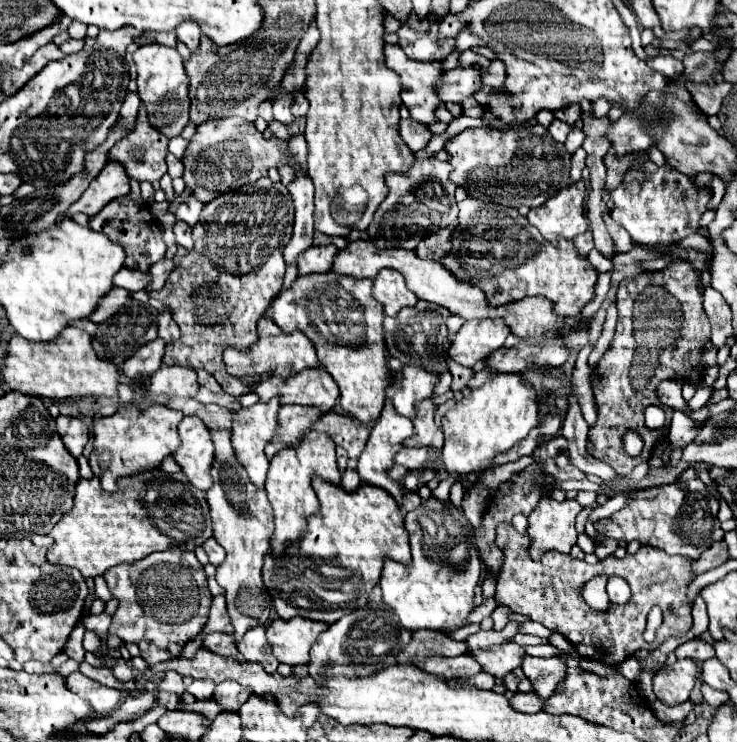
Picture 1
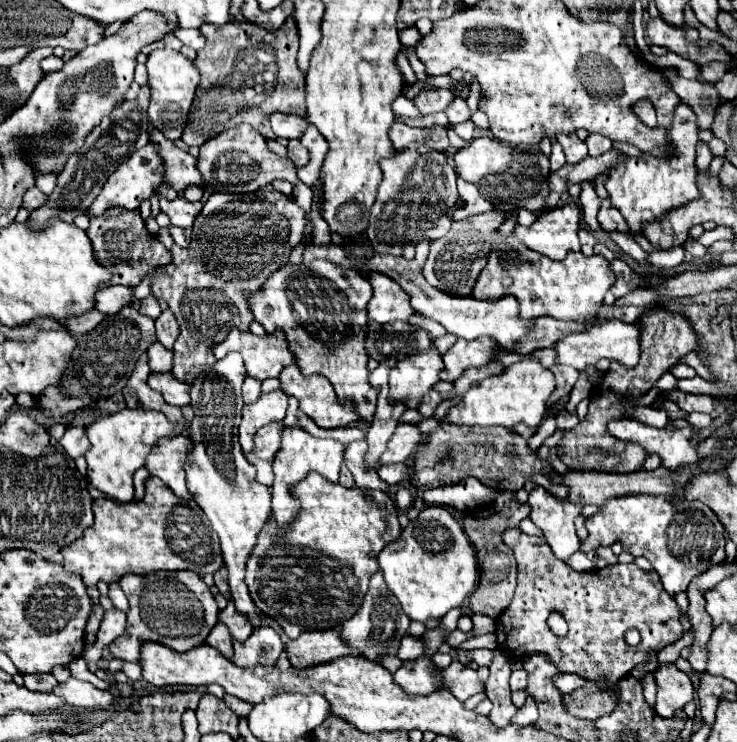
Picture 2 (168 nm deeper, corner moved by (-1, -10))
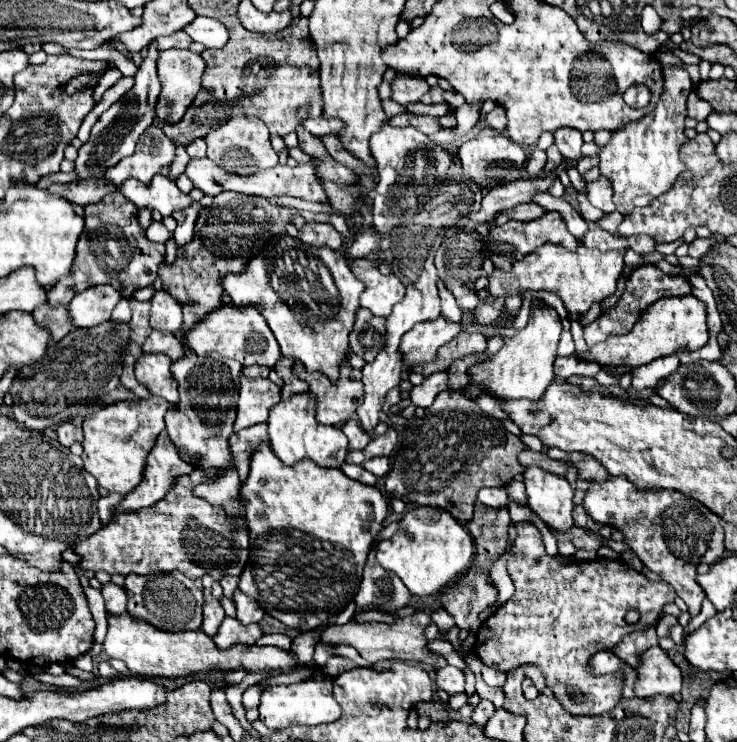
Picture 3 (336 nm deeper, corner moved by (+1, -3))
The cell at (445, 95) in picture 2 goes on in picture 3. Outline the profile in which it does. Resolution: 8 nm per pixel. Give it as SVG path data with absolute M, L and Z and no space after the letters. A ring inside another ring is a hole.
M397 74L397 80L391 84L391 88L393 88L393 96L391 96L391 98L393 98L397 104L403 104L403 106L421 102L421 96L431 90L425 78L401 76L401 74Z

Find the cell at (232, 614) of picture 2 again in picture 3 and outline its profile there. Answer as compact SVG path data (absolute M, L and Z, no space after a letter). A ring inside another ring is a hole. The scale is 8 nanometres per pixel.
M235 590L233 602L235 602L235 610L237 610L237 620L243 626L249 626L253 622L261 622L265 612L253 600L249 600L241 590Z

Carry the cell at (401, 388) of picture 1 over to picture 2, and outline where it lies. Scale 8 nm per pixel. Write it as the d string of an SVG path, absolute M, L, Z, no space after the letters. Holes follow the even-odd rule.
M431 345L427 351L417 351L397 361L389 373L389 393L395 401L405 401L409 409L417 409L423 395L427 395L439 381L443 369L441 353Z

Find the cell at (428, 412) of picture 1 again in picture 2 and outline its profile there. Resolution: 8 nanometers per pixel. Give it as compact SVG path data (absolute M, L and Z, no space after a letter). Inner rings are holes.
M403 423L395 429L395 435L387 443L387 451L381 455L381 465L385 463L405 463L409 455L417 451L423 441L423 433L409 423Z

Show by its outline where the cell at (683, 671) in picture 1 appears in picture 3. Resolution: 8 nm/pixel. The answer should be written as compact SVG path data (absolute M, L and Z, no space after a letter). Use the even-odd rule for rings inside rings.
M653 646L647 652L643 652L641 666L637 672L639 672L639 680L635 692L641 698L649 698L657 694L675 696L683 688L681 668L659 646Z

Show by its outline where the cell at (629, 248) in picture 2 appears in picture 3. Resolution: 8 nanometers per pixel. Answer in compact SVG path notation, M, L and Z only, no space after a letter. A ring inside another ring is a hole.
M577 196L577 200L579 200L581 216L583 216L587 222L599 222L599 220L605 216L605 212L601 212L601 210L597 210L597 208L593 208L593 206L589 204L587 196Z

